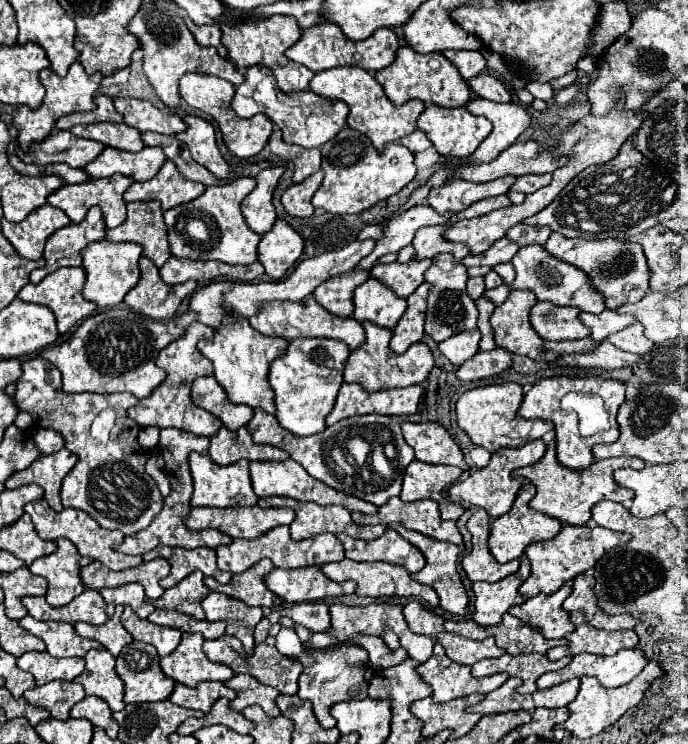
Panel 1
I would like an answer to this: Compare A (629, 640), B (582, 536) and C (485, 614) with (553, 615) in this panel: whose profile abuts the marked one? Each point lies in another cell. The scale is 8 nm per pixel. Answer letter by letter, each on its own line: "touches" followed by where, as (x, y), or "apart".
A: touches (572, 623)
B: touches (550, 592)
C: touches (516, 605)

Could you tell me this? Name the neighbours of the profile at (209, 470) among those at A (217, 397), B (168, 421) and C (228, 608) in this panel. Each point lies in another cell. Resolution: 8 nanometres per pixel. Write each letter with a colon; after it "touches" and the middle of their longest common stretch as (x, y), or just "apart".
A: apart
B: apart
C: apart

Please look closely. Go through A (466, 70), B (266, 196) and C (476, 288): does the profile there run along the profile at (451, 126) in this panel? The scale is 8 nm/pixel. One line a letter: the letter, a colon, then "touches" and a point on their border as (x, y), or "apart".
A: apart
B: apart
C: apart

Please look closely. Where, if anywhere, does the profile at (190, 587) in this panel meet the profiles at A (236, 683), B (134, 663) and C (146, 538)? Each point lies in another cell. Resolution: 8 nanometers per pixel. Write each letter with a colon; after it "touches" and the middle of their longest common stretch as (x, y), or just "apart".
A: apart
B: apart
C: apart

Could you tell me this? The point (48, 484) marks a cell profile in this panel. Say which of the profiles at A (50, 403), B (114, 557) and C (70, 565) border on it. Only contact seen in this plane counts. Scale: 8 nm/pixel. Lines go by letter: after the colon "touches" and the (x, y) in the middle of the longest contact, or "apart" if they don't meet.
A: touches (67, 473)
B: touches (52, 507)
C: apart

